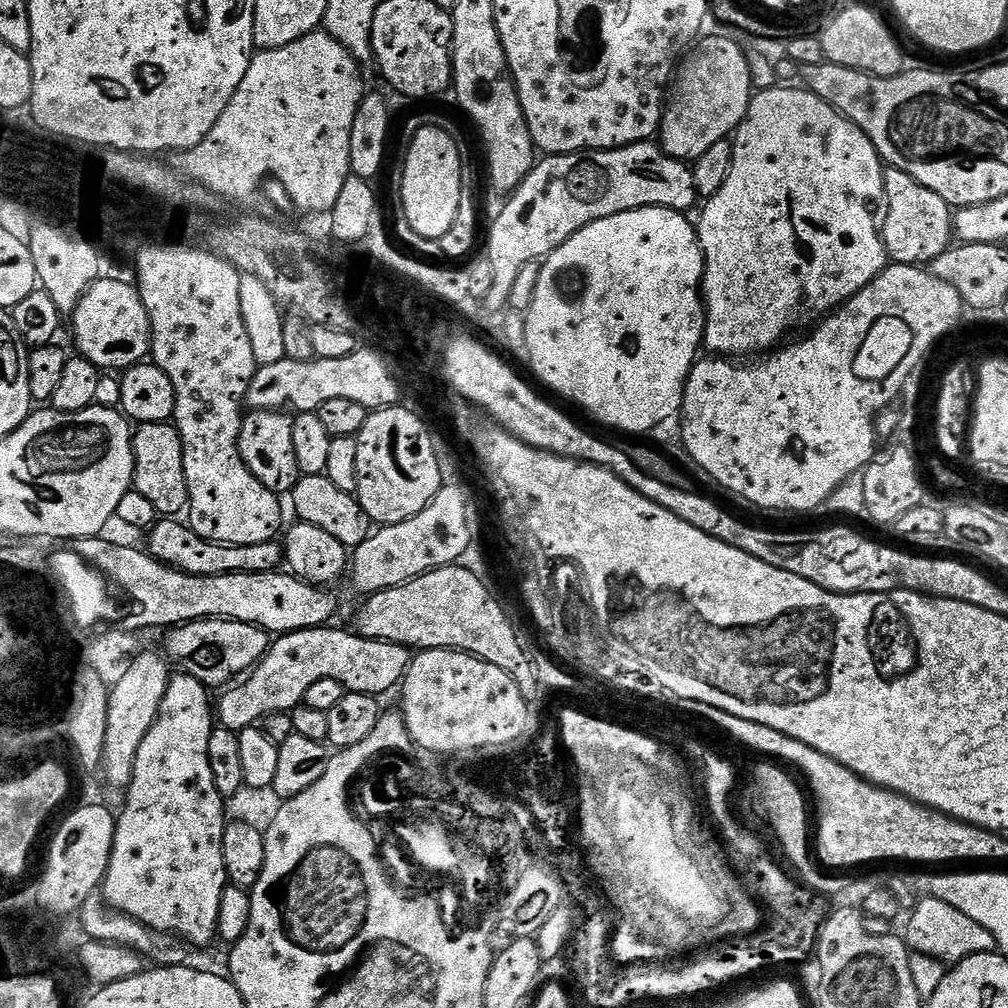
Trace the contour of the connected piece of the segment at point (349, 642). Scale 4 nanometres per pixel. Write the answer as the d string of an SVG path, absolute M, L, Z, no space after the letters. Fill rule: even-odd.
M325 626L311 628L301 632L285 632L279 638L271 641L271 647L235 686L229 687L224 697L214 708L215 715L223 727L232 732L240 733L244 728L259 725L265 717L276 713L291 713L292 709L304 703L304 695L310 686L323 679L334 679L345 690L370 694L377 698L383 697L383 692L388 692L392 687L403 681L408 673L408 665L412 662L413 653L402 644L391 644L385 640L371 640L357 634L355 631L343 632L340 628Z

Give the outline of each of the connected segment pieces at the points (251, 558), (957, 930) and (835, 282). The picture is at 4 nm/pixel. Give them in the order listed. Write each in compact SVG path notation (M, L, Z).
M176 518L157 519L147 536L146 550L155 560L160 560L168 567L178 568L191 576L221 576L239 572L262 574L275 572L282 564L282 548L276 540L258 542L250 546L219 544L202 538L193 528L189 528L187 523Z
M926 896L917 901L917 906L907 917L905 943L911 951L924 953L944 964L957 964L974 954L996 952L996 939L984 926L978 925L954 906L941 899Z
M777 86L765 92L756 92L752 97L752 105L748 108L746 118L734 133L732 140L732 161L730 174L726 174L726 182L722 182L722 190L718 194L707 197L704 213L698 220L700 249L704 251L704 278L702 281L702 299L704 302L704 342L703 347L709 353L720 358L748 358L753 354L764 354L775 349L785 339L787 332L795 328L811 329L820 323L825 316L836 311L852 296L856 296L878 274L889 267L890 261L884 243L880 237L878 216L872 213L872 204L880 204L884 198L885 165L877 154L876 148L862 134L858 126L854 126L845 116L822 102L812 92L797 86Z

